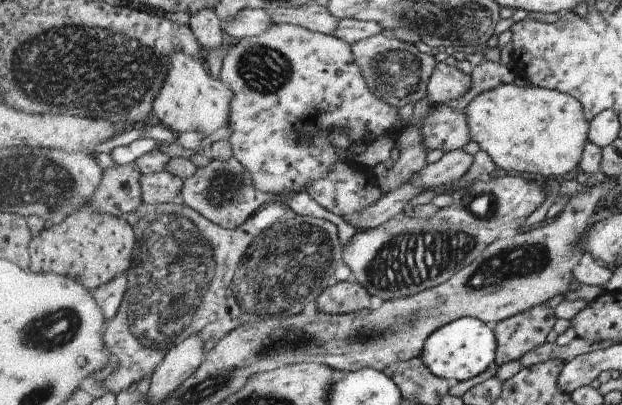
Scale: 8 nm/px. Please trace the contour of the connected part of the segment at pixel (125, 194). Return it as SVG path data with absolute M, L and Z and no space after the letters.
M137 163L109 168L91 204L86 206L92 206L93 210L101 213L127 218L144 203L141 176L144 174L137 168Z

